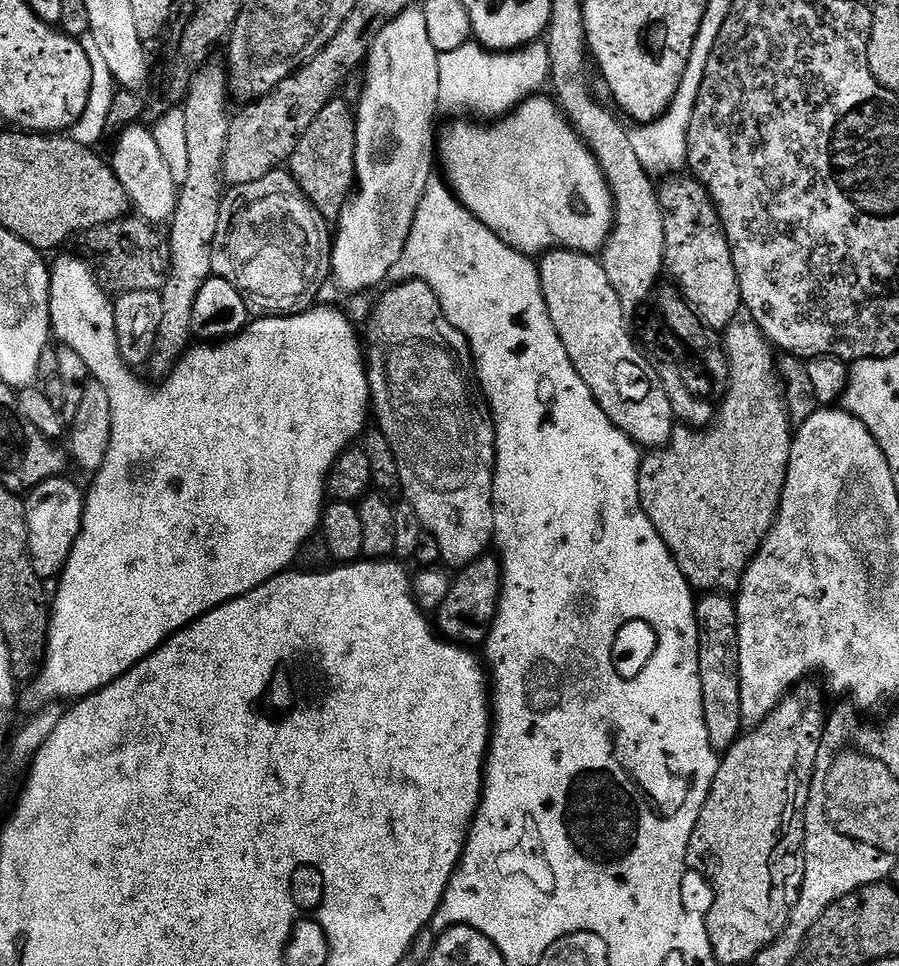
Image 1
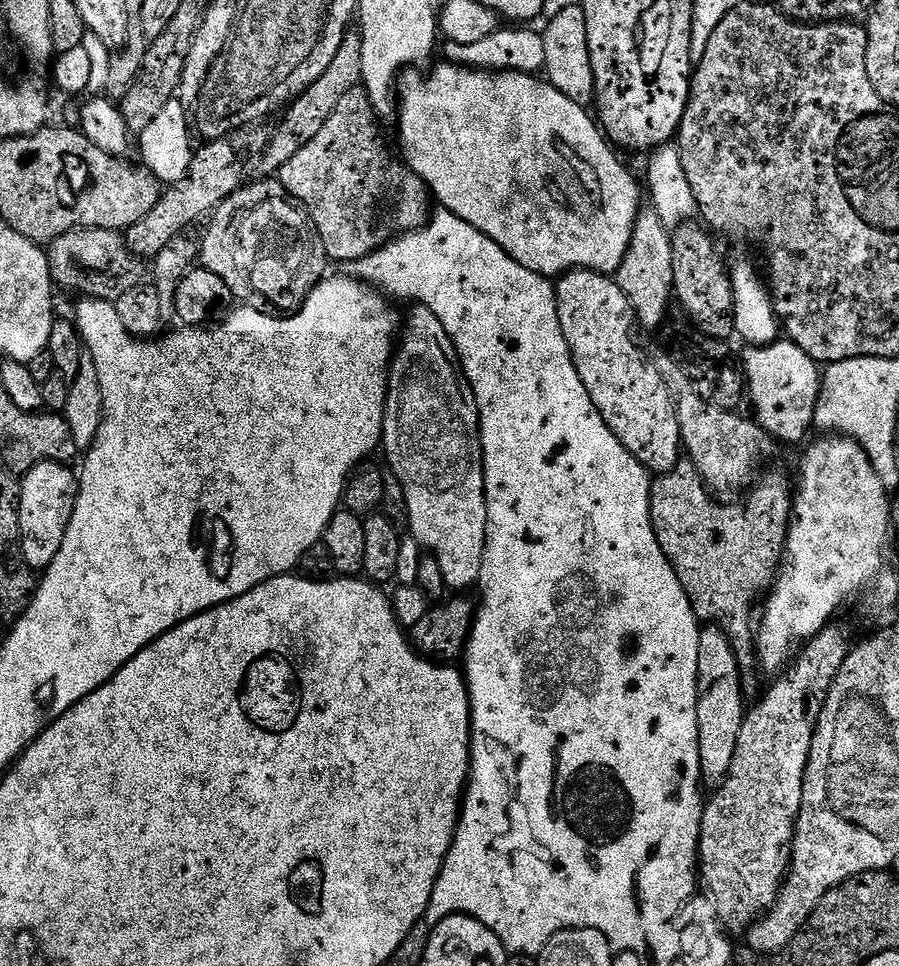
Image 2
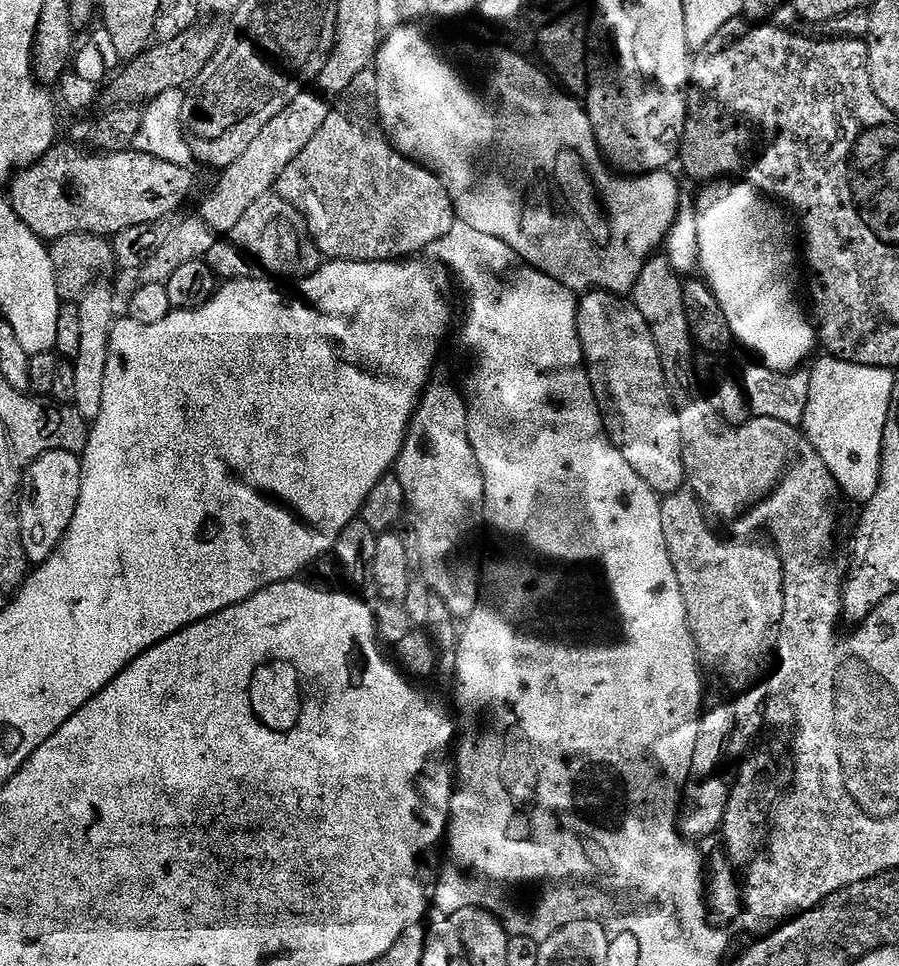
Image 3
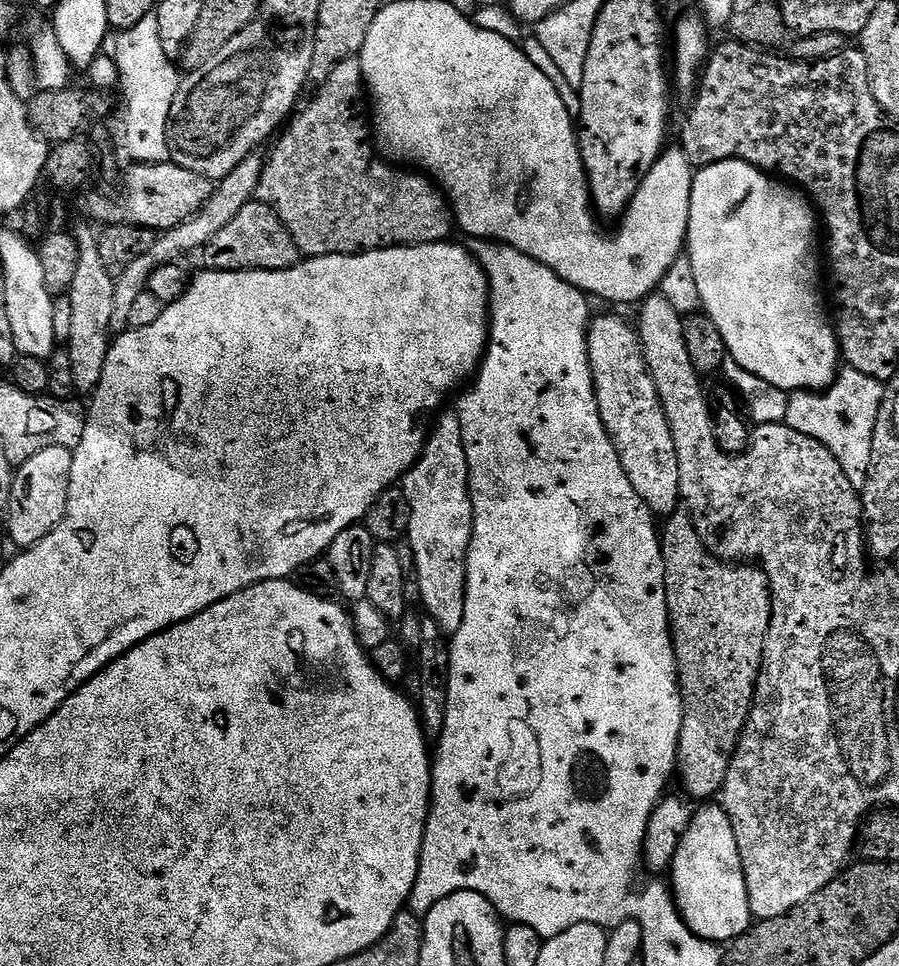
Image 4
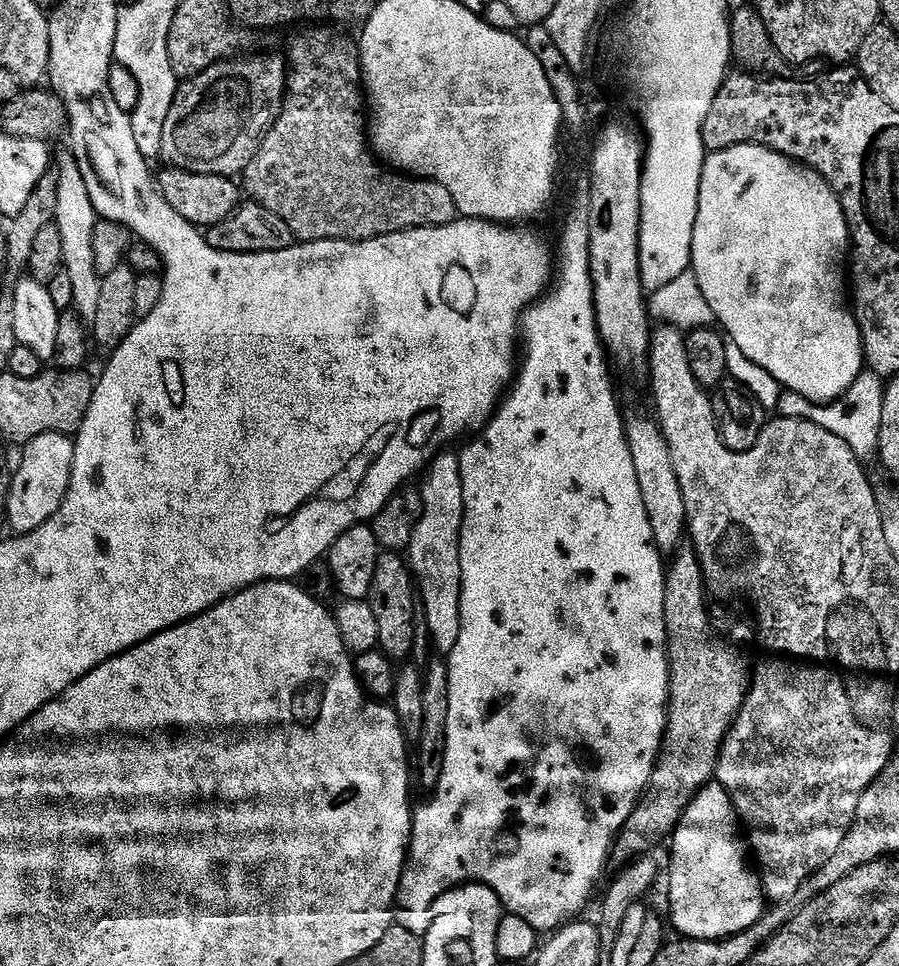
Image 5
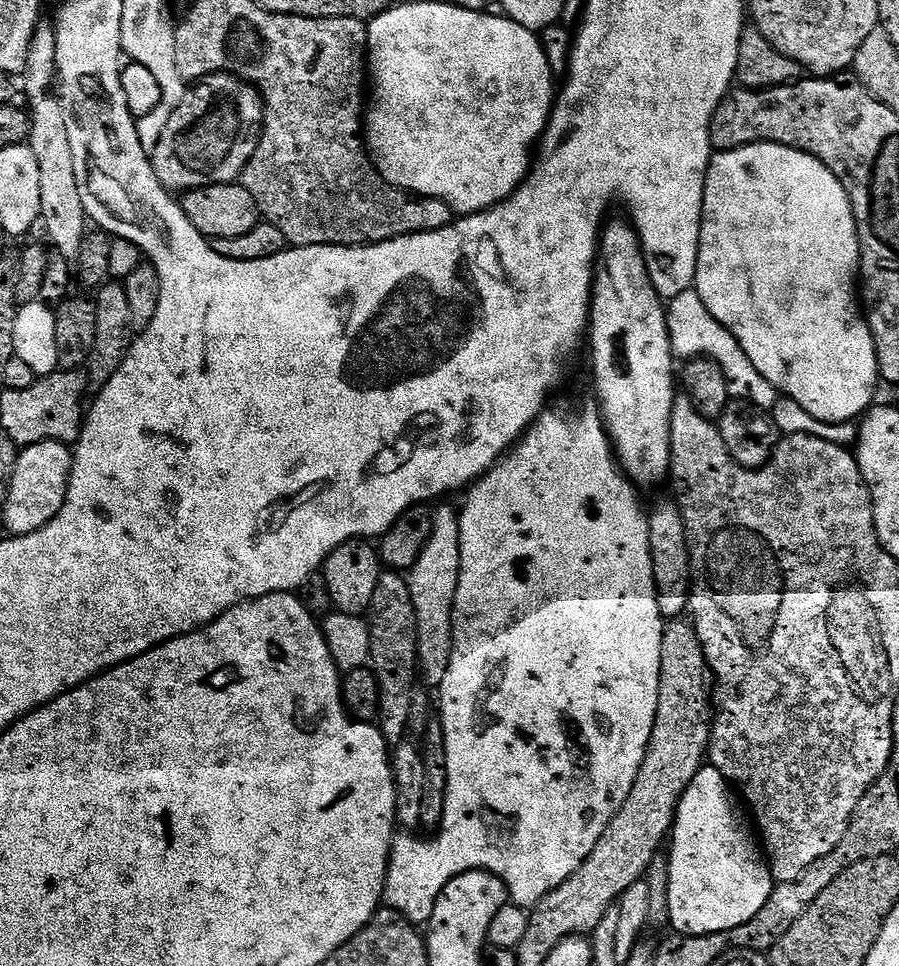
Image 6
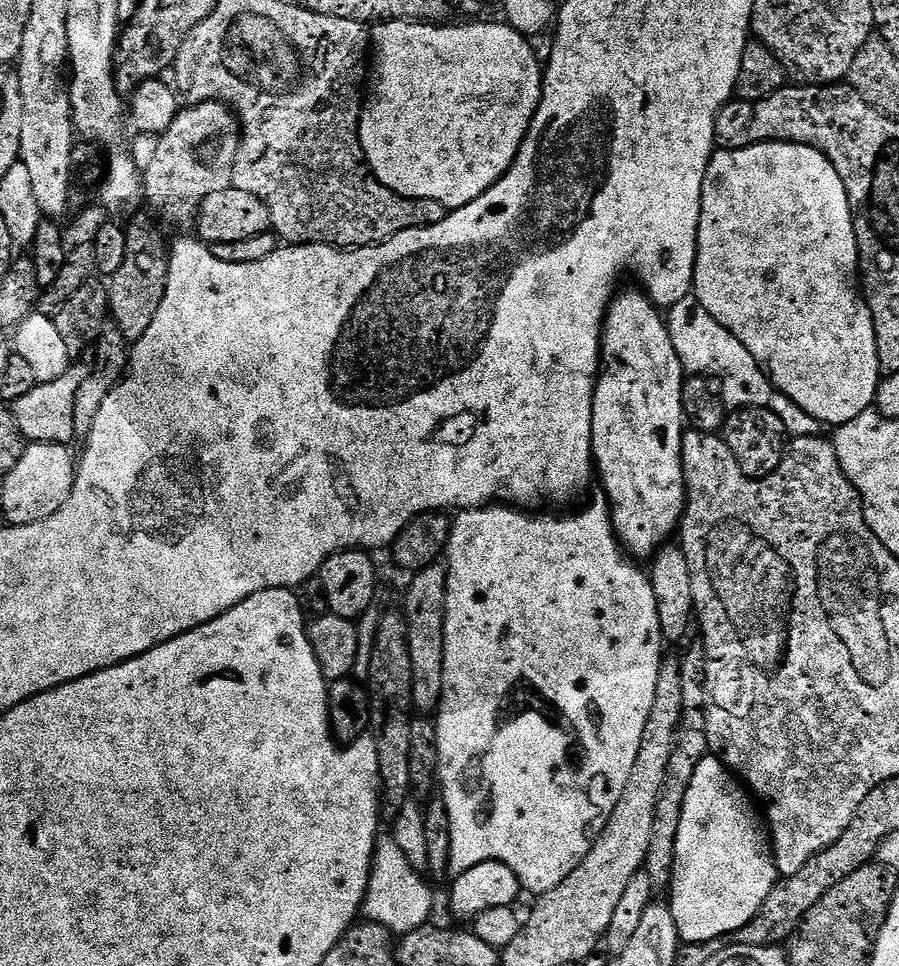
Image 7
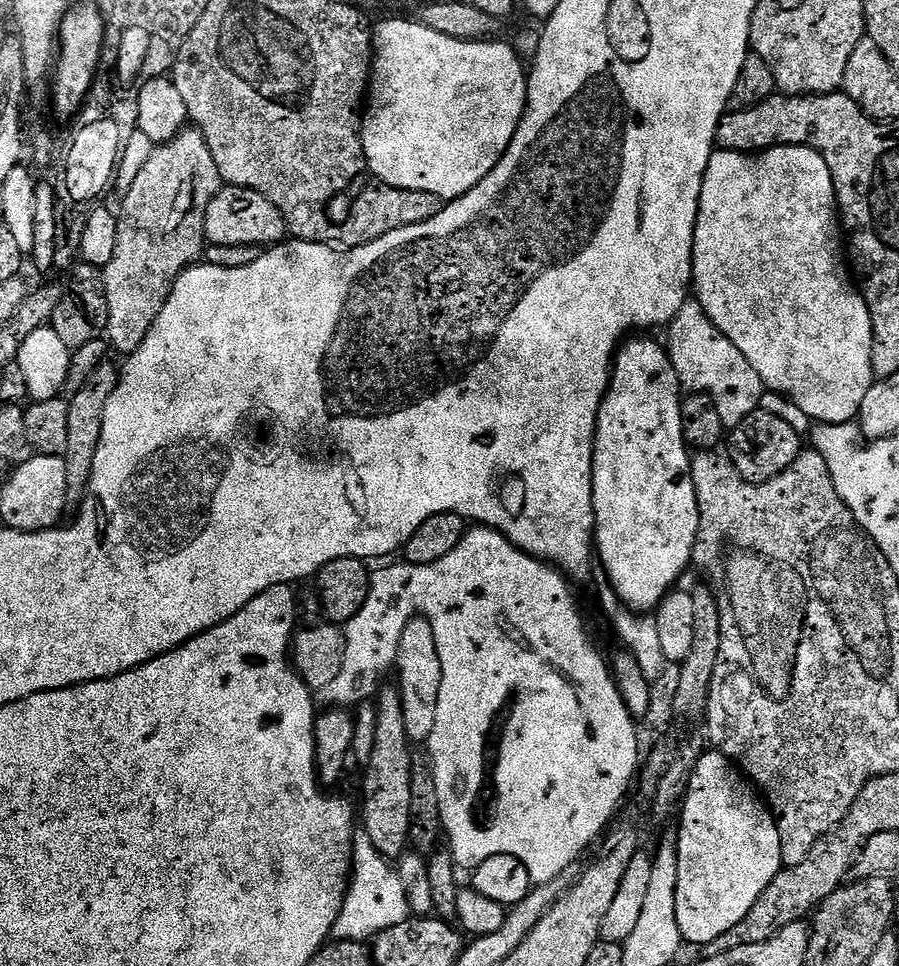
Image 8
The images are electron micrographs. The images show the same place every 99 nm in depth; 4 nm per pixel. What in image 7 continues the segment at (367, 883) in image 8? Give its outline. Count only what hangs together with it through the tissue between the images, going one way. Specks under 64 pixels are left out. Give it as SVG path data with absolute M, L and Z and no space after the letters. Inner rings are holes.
M390 850L385 856L383 851L376 851L372 856L372 877L364 899L363 915L371 923L380 924L393 934L403 934L425 927L427 920L424 919L432 912L432 892L423 879L425 877L412 869L407 861L398 859L395 851ZM396 872L400 875L397 880ZM396 892L401 897L396 896Z

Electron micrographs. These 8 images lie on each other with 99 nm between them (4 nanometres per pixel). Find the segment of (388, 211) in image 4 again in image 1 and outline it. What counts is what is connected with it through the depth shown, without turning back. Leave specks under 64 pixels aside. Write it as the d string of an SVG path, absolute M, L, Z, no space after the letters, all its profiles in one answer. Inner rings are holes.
M343 98L330 103L310 122L310 130L302 134L290 161L290 171L304 191L304 197L312 201L321 217L339 217L346 197L356 182L356 117Z

